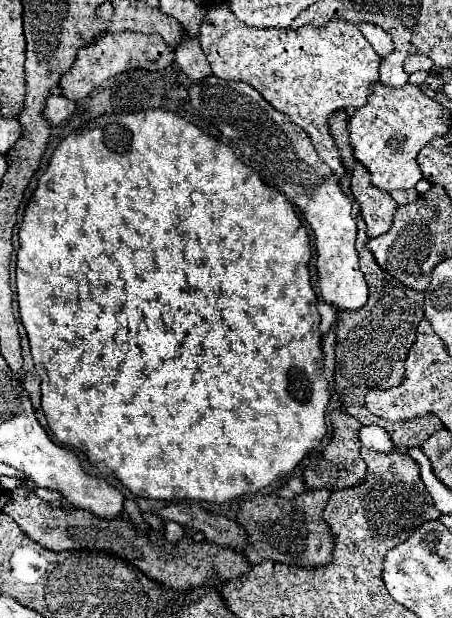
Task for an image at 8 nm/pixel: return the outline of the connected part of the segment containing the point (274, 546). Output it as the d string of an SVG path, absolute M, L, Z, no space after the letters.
M308 490L292 500L284 500L276 494L256 496L240 504L238 524L248 532L248 548L244 556L252 564L260 564L262 560L284 562L290 566L304 568L322 568L332 560L334 552L334 536L330 526L324 522L324 506L328 504L328 490Z

